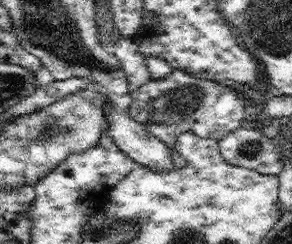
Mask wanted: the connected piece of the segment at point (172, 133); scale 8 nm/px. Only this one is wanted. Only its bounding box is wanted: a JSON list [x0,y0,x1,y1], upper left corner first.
[127,69,247,155]

